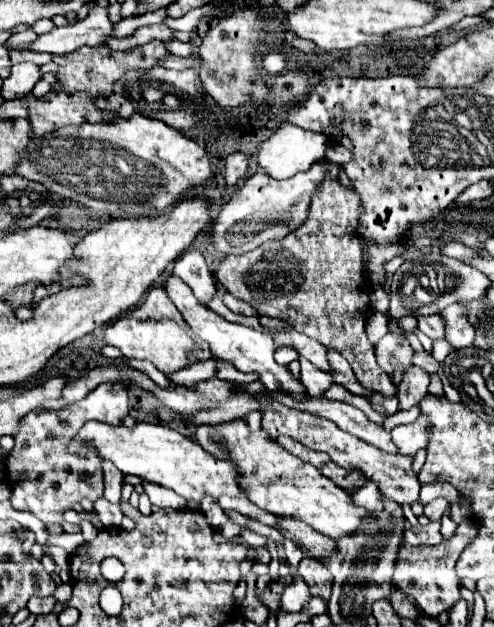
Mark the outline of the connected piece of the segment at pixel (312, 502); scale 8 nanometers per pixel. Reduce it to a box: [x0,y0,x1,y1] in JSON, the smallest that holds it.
[214,421,370,541]

